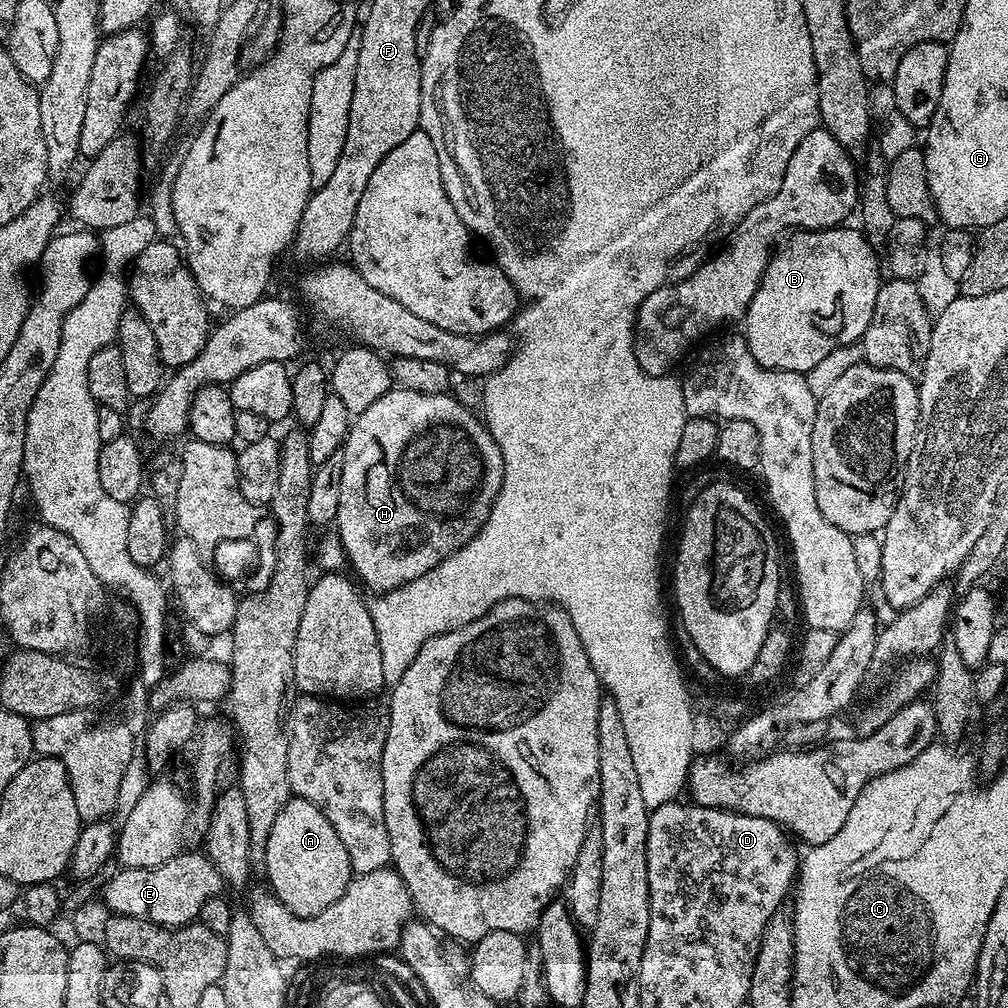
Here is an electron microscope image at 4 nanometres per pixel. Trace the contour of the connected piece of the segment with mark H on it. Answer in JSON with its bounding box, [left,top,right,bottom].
[334,387,504,594]

